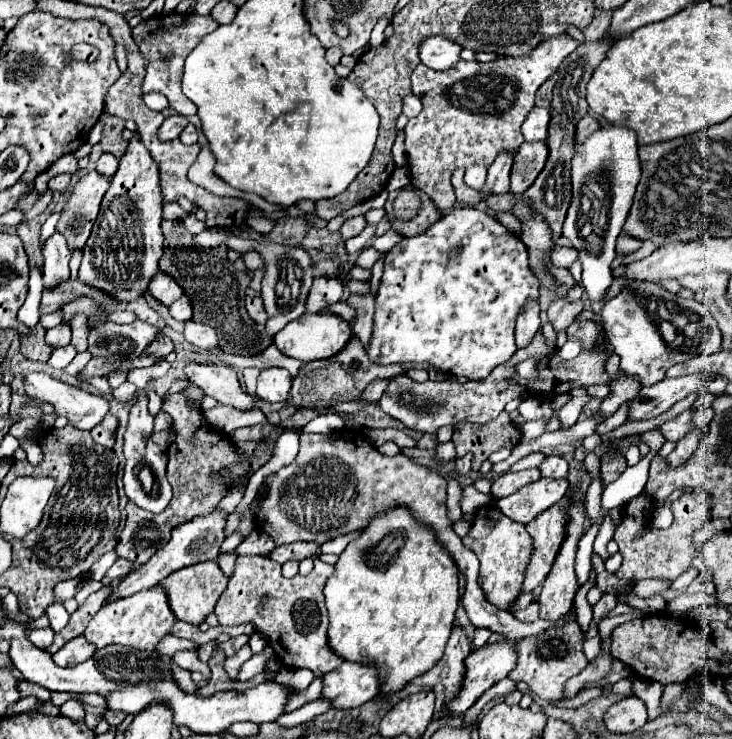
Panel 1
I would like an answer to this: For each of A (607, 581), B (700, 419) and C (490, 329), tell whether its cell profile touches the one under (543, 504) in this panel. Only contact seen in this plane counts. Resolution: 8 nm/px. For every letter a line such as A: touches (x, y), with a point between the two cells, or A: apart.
A: apart
B: apart
C: apart

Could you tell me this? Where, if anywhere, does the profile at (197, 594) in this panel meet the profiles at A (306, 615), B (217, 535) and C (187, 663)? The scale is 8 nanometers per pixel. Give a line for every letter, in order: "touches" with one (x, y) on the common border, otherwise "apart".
A: touches (221, 594)
B: touches (186, 567)
C: apart

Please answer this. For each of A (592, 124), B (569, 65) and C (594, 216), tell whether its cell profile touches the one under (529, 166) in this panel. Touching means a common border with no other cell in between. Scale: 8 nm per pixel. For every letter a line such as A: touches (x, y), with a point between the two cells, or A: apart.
A: apart
B: touches (539, 172)
C: apart

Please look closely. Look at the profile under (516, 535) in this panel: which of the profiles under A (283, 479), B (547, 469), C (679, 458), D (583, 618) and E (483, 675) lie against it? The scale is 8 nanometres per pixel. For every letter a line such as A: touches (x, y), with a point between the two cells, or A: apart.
A: touches (478, 576)
B: apart
C: apart
D: apart
E: apart

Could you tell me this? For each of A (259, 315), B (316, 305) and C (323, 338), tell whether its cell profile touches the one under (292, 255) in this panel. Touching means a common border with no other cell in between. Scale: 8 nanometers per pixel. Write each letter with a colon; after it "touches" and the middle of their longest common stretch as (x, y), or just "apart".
A: touches (264, 308)
B: touches (307, 294)
C: touches (287, 323)

